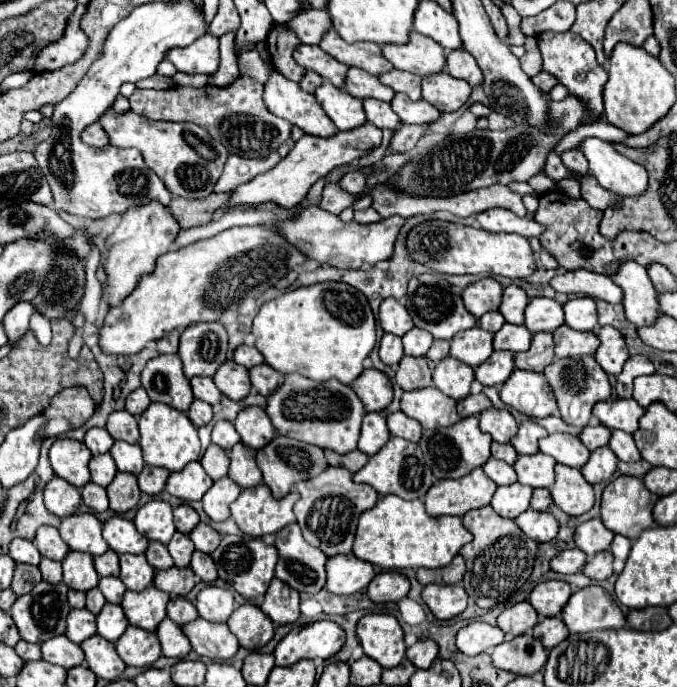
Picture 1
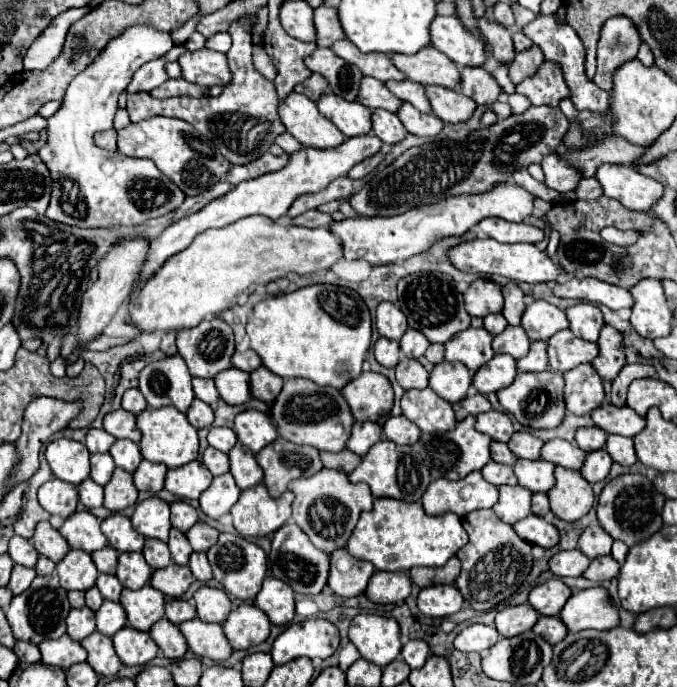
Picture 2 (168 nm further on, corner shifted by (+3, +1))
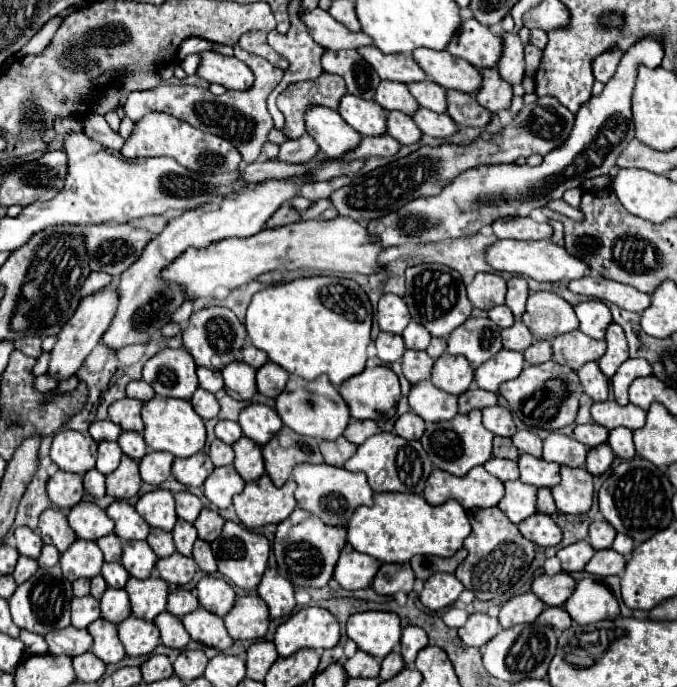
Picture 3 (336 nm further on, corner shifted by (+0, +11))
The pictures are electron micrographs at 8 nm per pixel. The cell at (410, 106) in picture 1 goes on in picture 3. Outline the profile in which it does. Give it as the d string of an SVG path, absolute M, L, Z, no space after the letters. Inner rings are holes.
M419 108L417 114L413 116L413 120L423 134L433 136L433 138L449 138L449 136L457 134L457 130L459 130L459 126L451 120L451 116L437 114L427 108Z

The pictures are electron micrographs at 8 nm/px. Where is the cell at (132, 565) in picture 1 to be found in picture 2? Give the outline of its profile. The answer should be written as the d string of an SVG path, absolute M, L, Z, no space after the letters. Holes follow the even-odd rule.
M142 552L132 554L120 554L118 556L118 572L116 578L124 588L138 590L142 588L152 576L152 568L146 564Z

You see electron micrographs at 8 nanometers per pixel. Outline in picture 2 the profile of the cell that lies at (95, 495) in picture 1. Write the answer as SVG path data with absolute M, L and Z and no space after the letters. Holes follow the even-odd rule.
M86 478L86 480L78 486L78 496L80 496L80 502L82 502L88 510L102 506L102 486L96 484L92 478Z

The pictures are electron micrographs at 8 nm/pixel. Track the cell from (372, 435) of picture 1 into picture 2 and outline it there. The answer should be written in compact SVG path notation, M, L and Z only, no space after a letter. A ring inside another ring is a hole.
M356 422L352 428L352 436L348 440L348 448L358 456L364 456L380 438L382 428L376 422Z

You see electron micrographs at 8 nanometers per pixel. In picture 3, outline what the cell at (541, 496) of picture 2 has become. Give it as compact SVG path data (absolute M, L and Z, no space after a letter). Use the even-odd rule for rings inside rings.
M547 487L539 488L537 491L537 512L541 514L553 514L555 508L555 500L551 496L551 490Z

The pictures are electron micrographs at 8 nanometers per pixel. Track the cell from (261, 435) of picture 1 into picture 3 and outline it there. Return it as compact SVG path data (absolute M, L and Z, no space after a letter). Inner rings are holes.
M249 404L239 414L239 426L247 438L263 446L281 430L283 422L273 408L265 404Z

